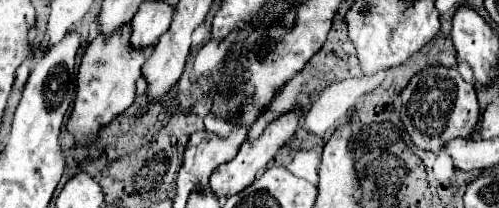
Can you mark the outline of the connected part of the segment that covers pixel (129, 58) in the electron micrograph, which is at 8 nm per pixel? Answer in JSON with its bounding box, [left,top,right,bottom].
[67,27,145,145]

